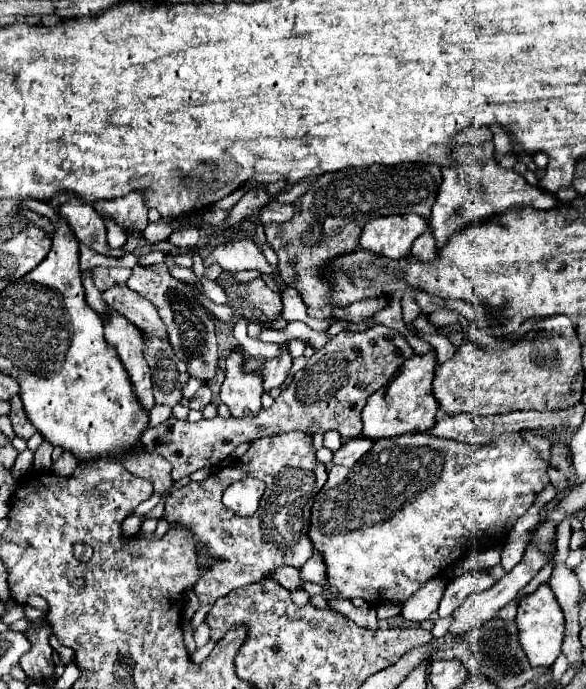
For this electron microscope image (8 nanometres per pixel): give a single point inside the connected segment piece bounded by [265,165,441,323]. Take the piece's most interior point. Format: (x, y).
(330, 213)

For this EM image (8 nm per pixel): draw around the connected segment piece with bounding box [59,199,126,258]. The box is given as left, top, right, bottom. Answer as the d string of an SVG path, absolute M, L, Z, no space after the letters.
M69 199L59 205L59 215L69 223L75 239L85 243L93 251L109 257L123 257L126 252L122 249L111 249L107 245L107 231L101 215L93 209L93 205L81 205L77 199Z

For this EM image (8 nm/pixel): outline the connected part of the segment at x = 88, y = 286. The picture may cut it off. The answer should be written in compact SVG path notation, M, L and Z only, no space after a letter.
M89 271L83 273L83 287L85 287L85 301L87 301L87 305L89 305L101 319L109 317L109 315L111 315L111 309L109 309L109 307L105 305L105 301L101 299L97 287L93 285L93 279L91 279L91 273L89 273Z

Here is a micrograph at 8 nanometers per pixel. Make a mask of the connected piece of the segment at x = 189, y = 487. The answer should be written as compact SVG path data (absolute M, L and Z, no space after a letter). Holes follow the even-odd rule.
M293 431L293 433L275 435L275 437L261 437L261 439L251 443L249 451L235 465L223 467L223 469L211 473L211 477L207 477L201 483L191 481L185 487L175 489L173 495L169 495L167 501L165 501L167 521L171 525L185 523L185 527L189 531L193 531L195 537L207 545L209 557L211 557L209 569L203 573L203 577L193 587L193 591L201 599L201 605L215 603L219 597L225 597L233 589L245 587L249 583L257 583L265 577L265 573L271 573L273 569L277 569L281 565L301 567L313 555L313 547L309 545L307 529L309 529L309 521L311 521L311 505L313 505L315 495L319 493L319 489L323 487L325 481L327 481L327 467L315 459L315 449L313 449L311 437L305 435L305 433ZM245 477L259 477L267 483L265 495L261 499L261 507L251 517L241 517L241 515L233 513L221 501L223 491L231 483L241 481Z

